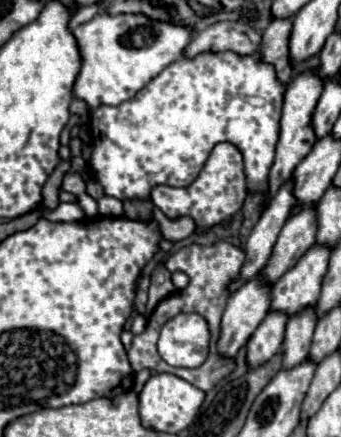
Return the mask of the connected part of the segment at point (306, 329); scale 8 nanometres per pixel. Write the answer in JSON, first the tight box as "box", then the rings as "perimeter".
{"box":[281,308,317,368],"perimeter":[[[307,308],[289,320],[281,344],[283,368],[293,368],[293,364],[301,364],[301,360],[307,358],[315,324],[317,324],[317,316],[313,308]]]}

